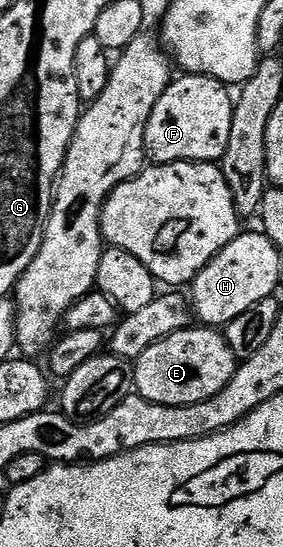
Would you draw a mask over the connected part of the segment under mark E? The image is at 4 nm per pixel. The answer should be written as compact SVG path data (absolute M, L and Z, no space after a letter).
M188 328L178 330L169 336L162 338L157 344L145 348L139 358L134 359L135 368L135 390L145 399L153 404L162 406L188 406L189 404L201 404L229 384L233 380L237 359L233 348L229 348L226 337L215 328Z

